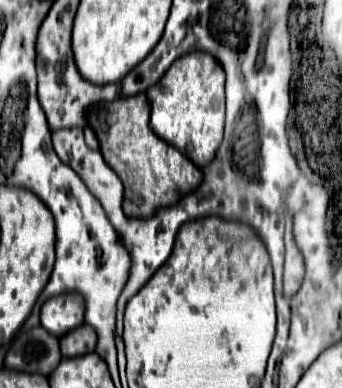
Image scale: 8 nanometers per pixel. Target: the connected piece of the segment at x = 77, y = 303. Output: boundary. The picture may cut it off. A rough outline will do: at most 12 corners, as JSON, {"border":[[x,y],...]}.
{"border":[[77,293],[41,307],[41,325],[61,337],[85,321]]}

